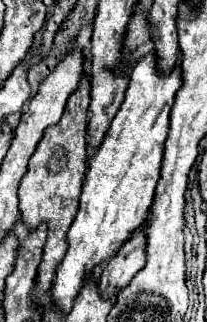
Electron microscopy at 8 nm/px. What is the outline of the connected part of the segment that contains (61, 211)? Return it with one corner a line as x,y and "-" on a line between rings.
84,73
78,89
66,101
66,111
62,119
44,131
26,175
20,181
20,213
28,229
36,229
40,223
48,223
48,239
42,253
42,263
38,267
38,279
34,295
40,299
54,279
58,259
66,253
66,233
76,217
78,201
82,193
82,181
86,175
86,129
88,129
88,103
90,103
90,81

